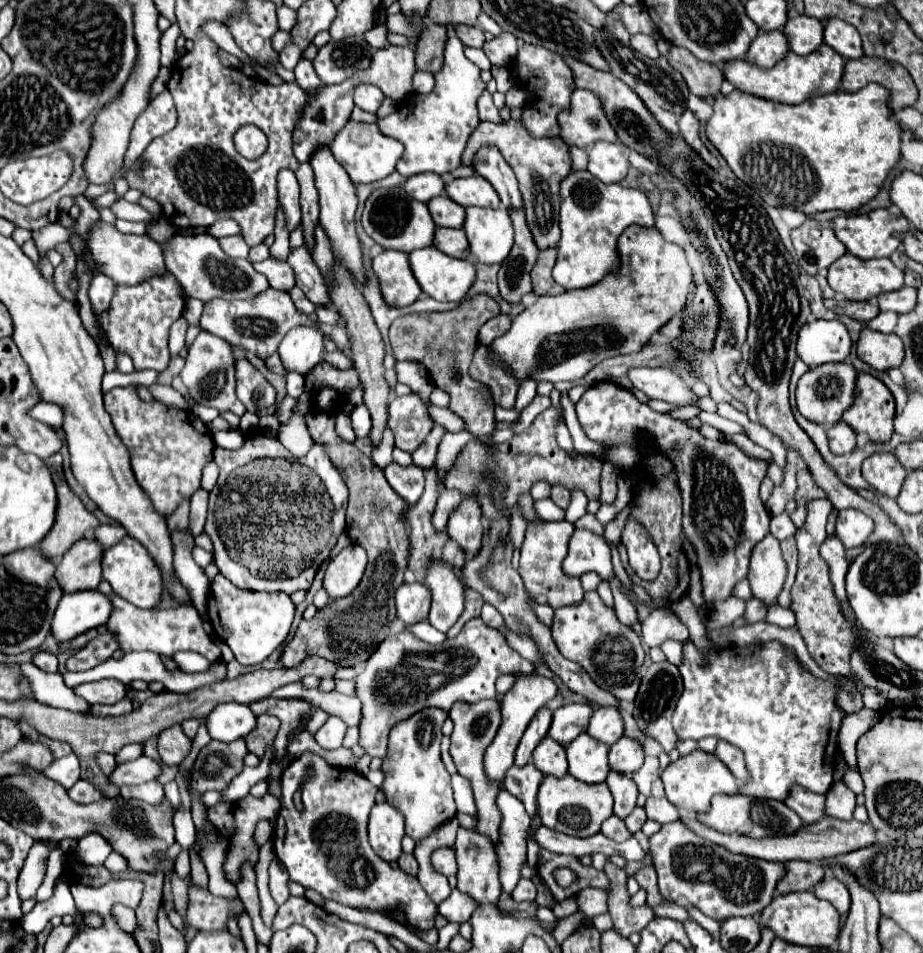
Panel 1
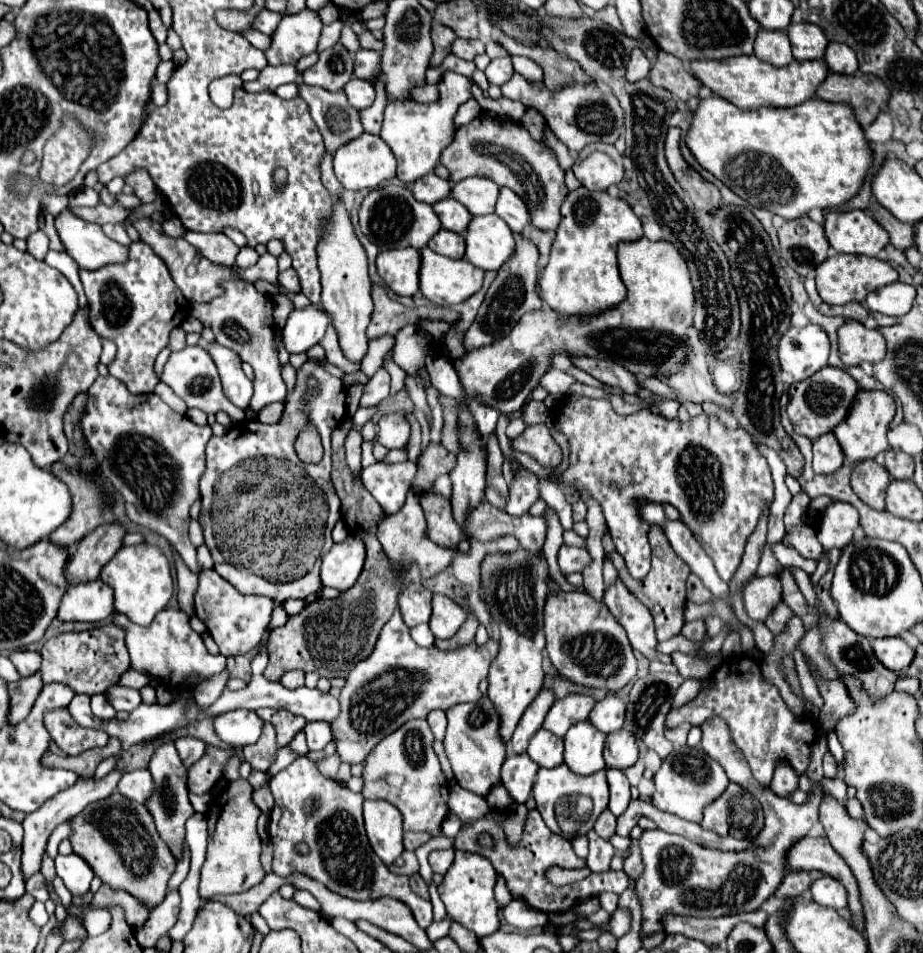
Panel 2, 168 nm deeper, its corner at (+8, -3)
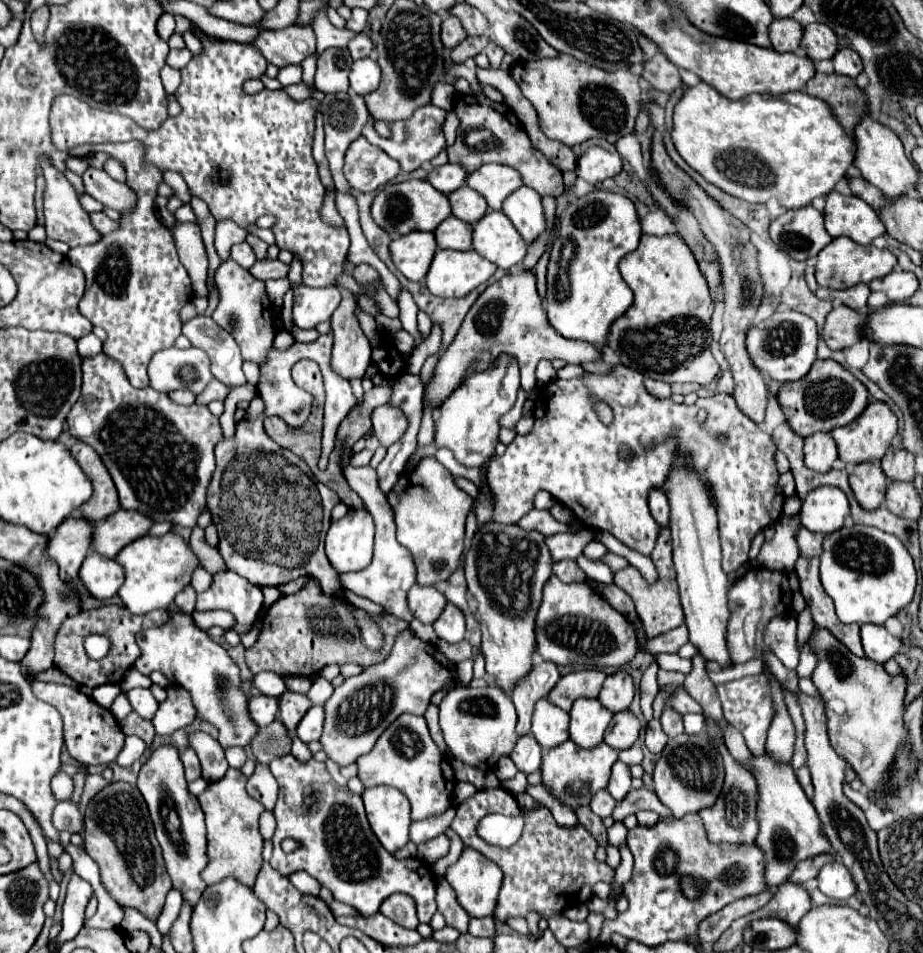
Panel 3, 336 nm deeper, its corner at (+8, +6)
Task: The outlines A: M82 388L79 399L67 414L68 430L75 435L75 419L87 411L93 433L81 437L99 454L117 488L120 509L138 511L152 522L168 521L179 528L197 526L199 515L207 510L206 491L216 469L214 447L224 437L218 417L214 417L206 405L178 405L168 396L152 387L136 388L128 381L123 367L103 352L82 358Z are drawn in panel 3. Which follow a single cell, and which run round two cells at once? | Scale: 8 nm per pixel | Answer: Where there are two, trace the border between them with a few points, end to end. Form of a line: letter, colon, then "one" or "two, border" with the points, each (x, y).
A: one

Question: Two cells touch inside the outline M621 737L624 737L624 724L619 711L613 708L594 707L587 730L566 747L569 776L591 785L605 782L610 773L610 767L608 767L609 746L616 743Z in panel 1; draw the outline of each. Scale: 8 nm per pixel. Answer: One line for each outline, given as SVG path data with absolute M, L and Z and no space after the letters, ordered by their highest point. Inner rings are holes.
M594 707L593 715L585 732L607 746L613 745L618 739L624 737L623 718L619 711L613 708Z
M586 732L566 747L568 774L586 784L599 784L610 773L608 767L609 746L593 739Z

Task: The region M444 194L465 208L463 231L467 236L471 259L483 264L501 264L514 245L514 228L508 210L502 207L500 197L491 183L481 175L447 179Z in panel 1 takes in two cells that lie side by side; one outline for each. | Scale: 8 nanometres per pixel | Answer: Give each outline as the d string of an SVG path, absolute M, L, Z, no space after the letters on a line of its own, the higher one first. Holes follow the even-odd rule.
M474 174L466 178L447 179L444 194L448 198L467 208L471 206L482 208L502 207L500 197L491 183L488 183L481 175Z
M467 207L463 223L471 259L483 264L501 264L514 245L514 228L504 207Z

